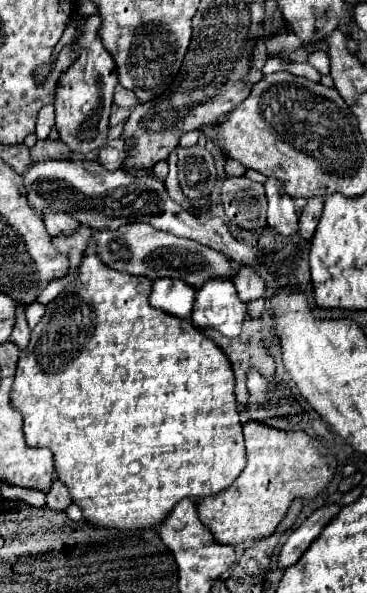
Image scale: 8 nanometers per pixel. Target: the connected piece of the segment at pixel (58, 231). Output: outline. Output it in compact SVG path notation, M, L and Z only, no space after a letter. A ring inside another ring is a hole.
M47 213L43 217L43 221L45 221L45 227L47 227L49 235L71 237L79 229L79 223L75 219L71 219L67 213Z

